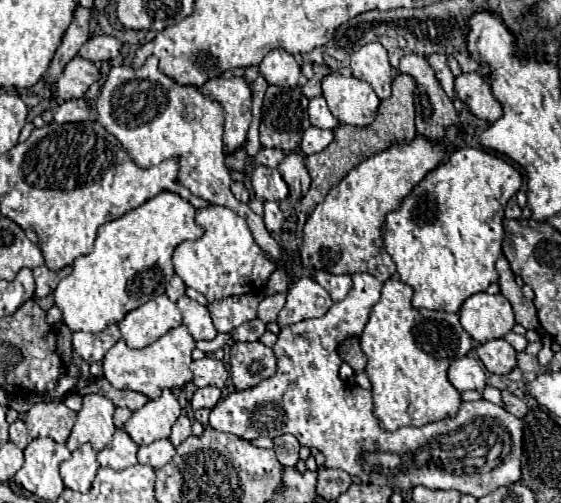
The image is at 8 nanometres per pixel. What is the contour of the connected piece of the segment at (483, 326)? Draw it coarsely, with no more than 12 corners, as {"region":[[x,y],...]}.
{"region":[[478,292],[462,304],[462,328],[476,342],[514,326],[502,294]]}

